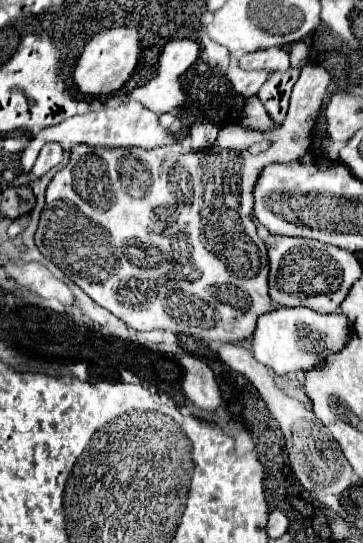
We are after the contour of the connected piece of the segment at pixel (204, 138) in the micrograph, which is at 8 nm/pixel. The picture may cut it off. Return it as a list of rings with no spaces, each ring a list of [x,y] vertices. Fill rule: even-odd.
[[[198,116],[194,120],[194,124],[188,128],[188,136],[190,136],[190,146],[192,150],[204,150],[210,148],[210,144],[216,140],[218,128],[216,124],[212,124],[210,120]]]

